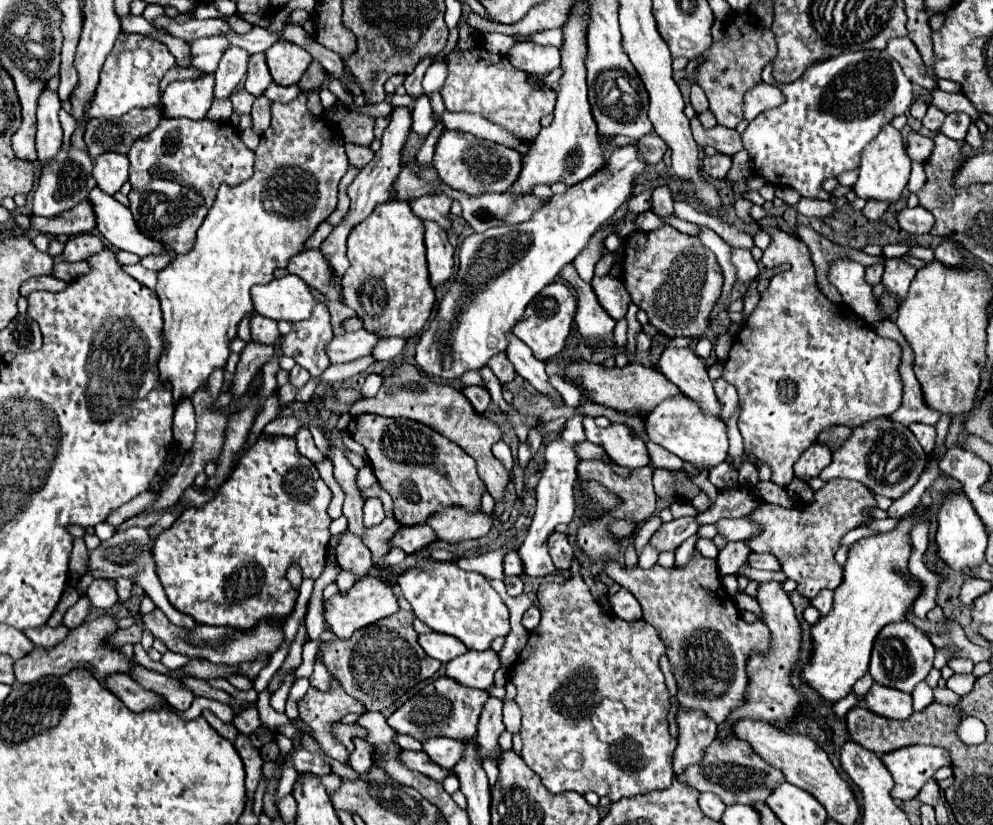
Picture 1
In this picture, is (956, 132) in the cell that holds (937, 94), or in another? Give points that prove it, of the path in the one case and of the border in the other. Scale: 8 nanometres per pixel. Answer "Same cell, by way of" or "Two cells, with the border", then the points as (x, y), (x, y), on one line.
Two cells, with the border (947, 114), (955, 112), (964, 112), (970, 115), (970, 117), (972, 117), (973, 122)

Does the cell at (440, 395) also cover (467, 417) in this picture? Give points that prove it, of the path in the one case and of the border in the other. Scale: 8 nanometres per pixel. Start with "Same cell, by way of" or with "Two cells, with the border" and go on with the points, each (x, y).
Same cell, by way of (461, 401)

